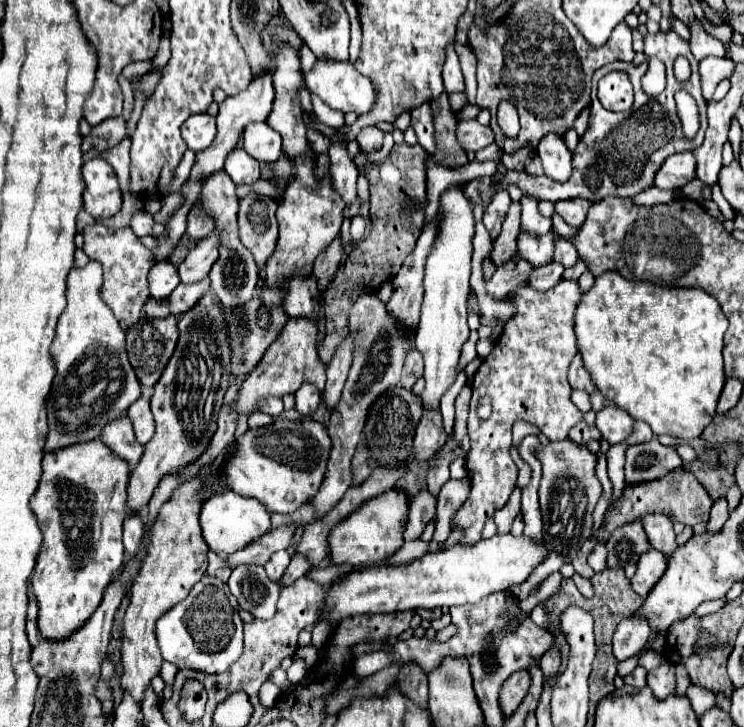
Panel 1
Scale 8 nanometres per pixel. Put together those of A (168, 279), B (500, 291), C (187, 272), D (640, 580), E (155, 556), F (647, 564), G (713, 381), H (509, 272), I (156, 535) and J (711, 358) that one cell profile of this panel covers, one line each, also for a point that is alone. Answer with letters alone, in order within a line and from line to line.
A
B H
C
D F
E I
G J

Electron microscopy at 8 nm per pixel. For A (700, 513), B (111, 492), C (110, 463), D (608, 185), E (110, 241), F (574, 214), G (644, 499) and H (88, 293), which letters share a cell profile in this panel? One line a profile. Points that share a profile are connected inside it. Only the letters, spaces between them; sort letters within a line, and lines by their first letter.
A G
B C
D
E
F
H

